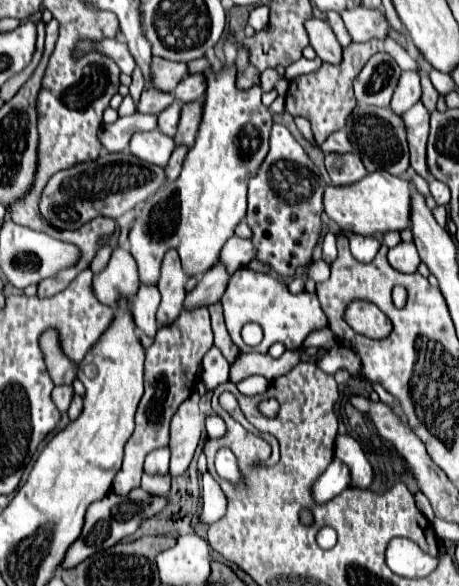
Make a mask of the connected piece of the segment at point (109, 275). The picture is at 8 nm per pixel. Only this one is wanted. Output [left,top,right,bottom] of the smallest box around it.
[94,249,140,307]

